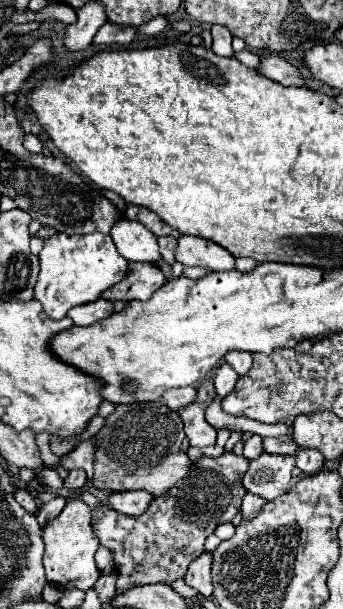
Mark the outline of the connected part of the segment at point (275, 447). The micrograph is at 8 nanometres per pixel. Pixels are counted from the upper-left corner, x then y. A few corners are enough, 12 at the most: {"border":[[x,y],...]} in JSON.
{"border":[[291,436],[263,438],[269,454],[295,454],[297,444]]}

